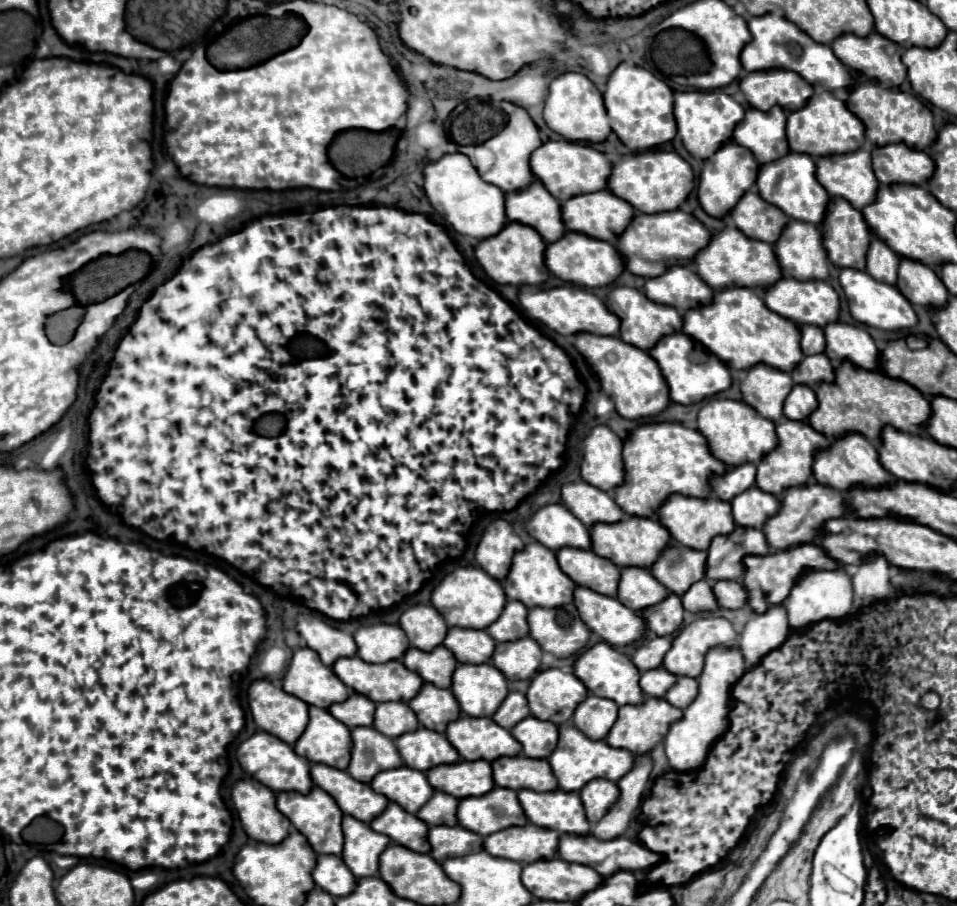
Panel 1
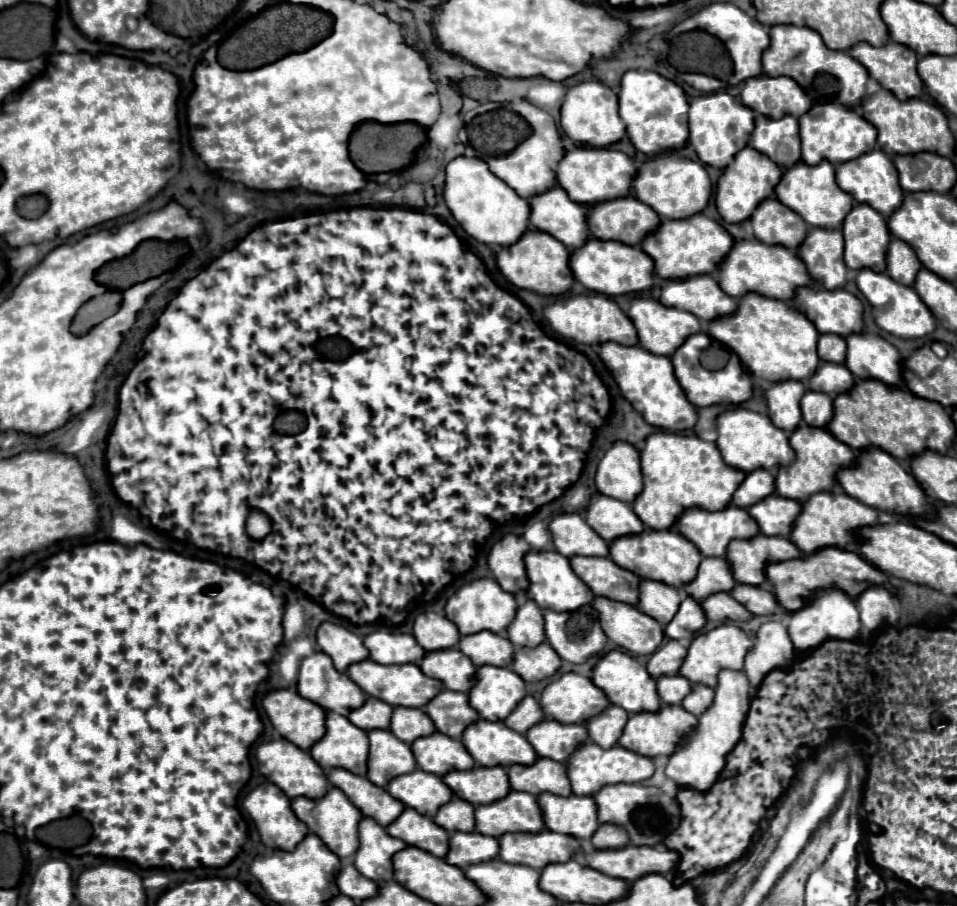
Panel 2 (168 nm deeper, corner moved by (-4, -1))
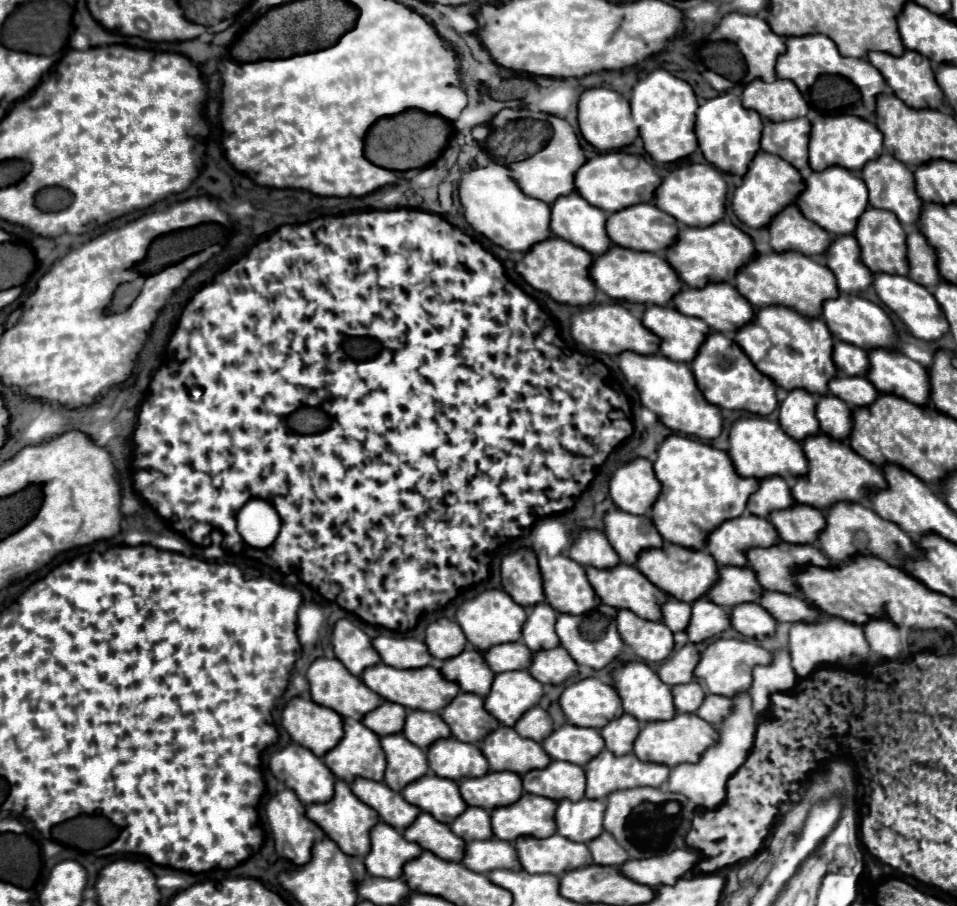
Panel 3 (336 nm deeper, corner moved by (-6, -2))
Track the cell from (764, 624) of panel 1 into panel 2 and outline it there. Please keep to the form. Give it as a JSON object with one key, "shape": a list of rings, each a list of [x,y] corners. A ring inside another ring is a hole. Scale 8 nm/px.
{"shape":[[[776,621],[764,623],[756,635],[754,649],[746,655],[744,663],[744,673],[752,689],[758,689],[770,671],[790,667],[790,659],[794,659],[794,655],[796,651],[788,637],[786,625]]]}

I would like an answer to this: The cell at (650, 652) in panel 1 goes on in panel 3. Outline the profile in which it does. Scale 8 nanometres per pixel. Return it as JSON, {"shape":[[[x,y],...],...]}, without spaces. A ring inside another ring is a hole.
{"shape":[[[686,644],[680,650],[672,652],[658,668],[658,676],[664,684],[668,686],[676,686],[676,684],[686,684],[690,682],[692,676],[692,668],[698,664],[700,660],[700,650],[694,644]]]}

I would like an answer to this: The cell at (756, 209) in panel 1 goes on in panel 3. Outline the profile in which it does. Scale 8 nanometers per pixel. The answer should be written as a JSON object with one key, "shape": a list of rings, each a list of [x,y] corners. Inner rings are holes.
{"shape":[[[788,204],[768,224],[770,246],[776,252],[800,252],[804,256],[822,254],[828,248],[830,234],[824,232],[816,222],[802,216],[796,204]]]}

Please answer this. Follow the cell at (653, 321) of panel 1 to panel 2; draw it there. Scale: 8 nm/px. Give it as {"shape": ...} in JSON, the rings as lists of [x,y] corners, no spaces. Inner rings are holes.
{"shape":[[[636,297],[626,315],[632,319],[634,327],[638,329],[640,345],[654,355],[670,357],[685,342],[686,335],[694,335],[694,331],[700,331],[700,321],[696,315],[690,315],[688,311],[666,307],[666,305],[658,303],[656,299]]]}

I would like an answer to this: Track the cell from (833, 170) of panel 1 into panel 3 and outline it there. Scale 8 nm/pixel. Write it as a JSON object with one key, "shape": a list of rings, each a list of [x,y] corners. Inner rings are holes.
{"shape":[[[882,154],[880,158],[870,160],[862,168],[862,180],[868,188],[868,200],[870,200],[872,208],[882,208],[882,210],[894,212],[902,224],[916,224],[916,220],[920,216],[922,200],[918,198],[918,194],[914,190],[914,176],[906,164],[902,164],[894,156]]]}

